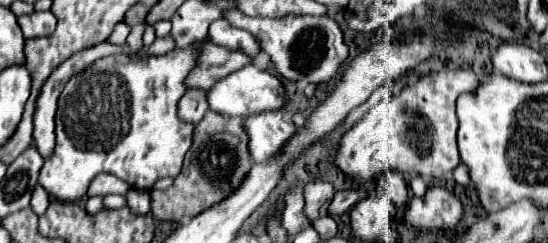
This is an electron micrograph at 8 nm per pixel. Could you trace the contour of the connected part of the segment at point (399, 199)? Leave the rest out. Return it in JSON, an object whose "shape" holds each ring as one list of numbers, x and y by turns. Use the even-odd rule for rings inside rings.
{"shape":[[387,170,377,182,377,190,383,192,397,210,403,210,407,206,407,184,401,174,395,174,395,170]]}

